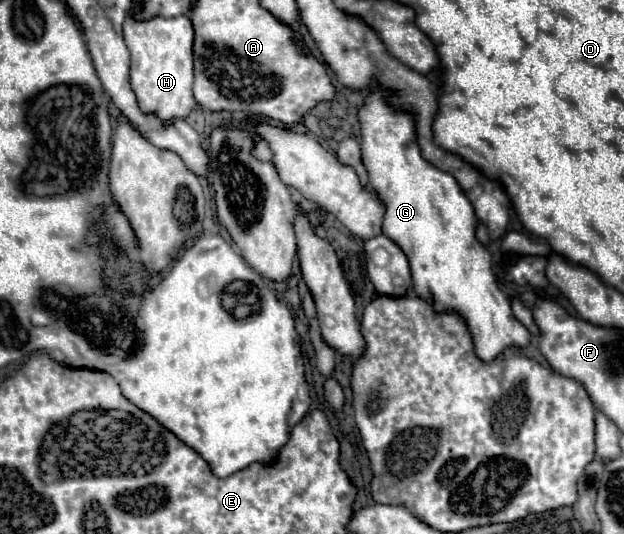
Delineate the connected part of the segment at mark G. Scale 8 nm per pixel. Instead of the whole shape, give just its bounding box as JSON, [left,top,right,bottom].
[360,93,531,363]

